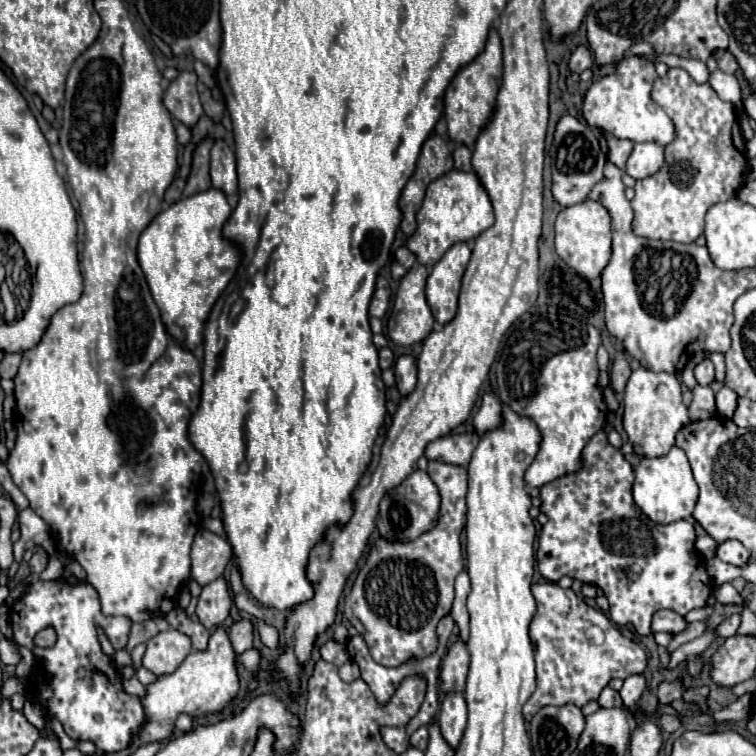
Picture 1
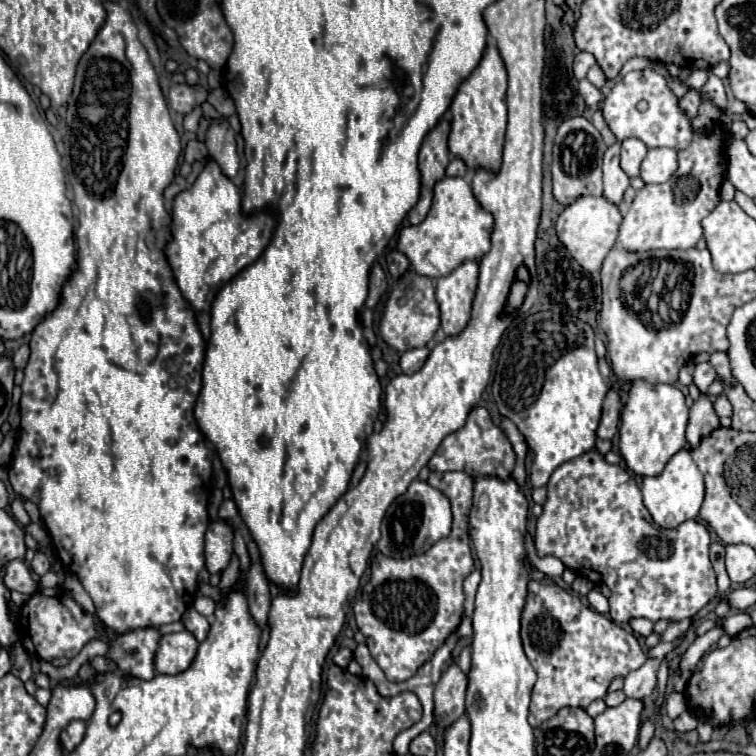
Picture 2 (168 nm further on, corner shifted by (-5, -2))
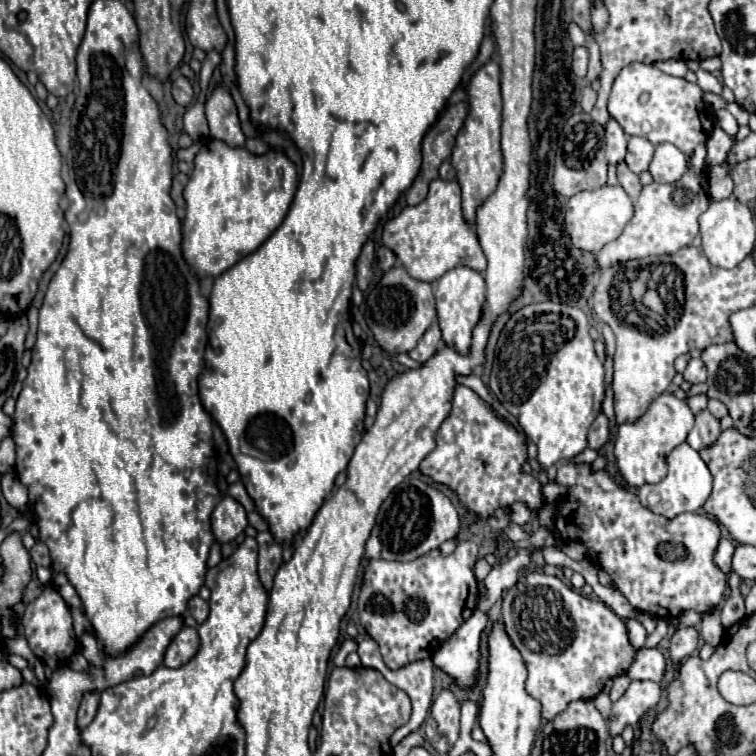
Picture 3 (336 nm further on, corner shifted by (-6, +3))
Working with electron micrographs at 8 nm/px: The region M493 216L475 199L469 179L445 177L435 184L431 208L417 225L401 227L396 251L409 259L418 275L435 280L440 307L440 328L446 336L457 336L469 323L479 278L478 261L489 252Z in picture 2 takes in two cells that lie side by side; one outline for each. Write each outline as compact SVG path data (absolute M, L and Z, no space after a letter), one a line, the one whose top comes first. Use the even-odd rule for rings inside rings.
M445 177L435 184L431 208L427 217L417 225L401 227L397 232L396 251L409 259L410 268L418 275L432 278L449 275L466 261L478 262L489 252L489 232L493 227L493 216L484 211L475 199L469 179Z
M466 261L449 275L436 279L440 328L446 336L457 336L469 323L479 278L476 261Z

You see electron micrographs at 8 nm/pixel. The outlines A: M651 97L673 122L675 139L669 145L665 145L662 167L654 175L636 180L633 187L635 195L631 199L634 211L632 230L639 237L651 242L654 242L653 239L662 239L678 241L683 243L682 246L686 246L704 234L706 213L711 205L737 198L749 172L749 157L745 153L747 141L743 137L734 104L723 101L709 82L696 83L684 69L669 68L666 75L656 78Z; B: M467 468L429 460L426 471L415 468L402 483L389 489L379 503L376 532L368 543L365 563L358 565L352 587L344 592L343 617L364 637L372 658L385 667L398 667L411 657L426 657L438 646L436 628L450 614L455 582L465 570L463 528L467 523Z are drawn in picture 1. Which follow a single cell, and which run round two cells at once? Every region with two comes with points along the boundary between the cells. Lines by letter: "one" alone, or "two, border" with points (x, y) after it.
A: one
B: two, border (427, 470), (440, 497), (434, 524), (407, 541), (389, 540), (375, 532)

